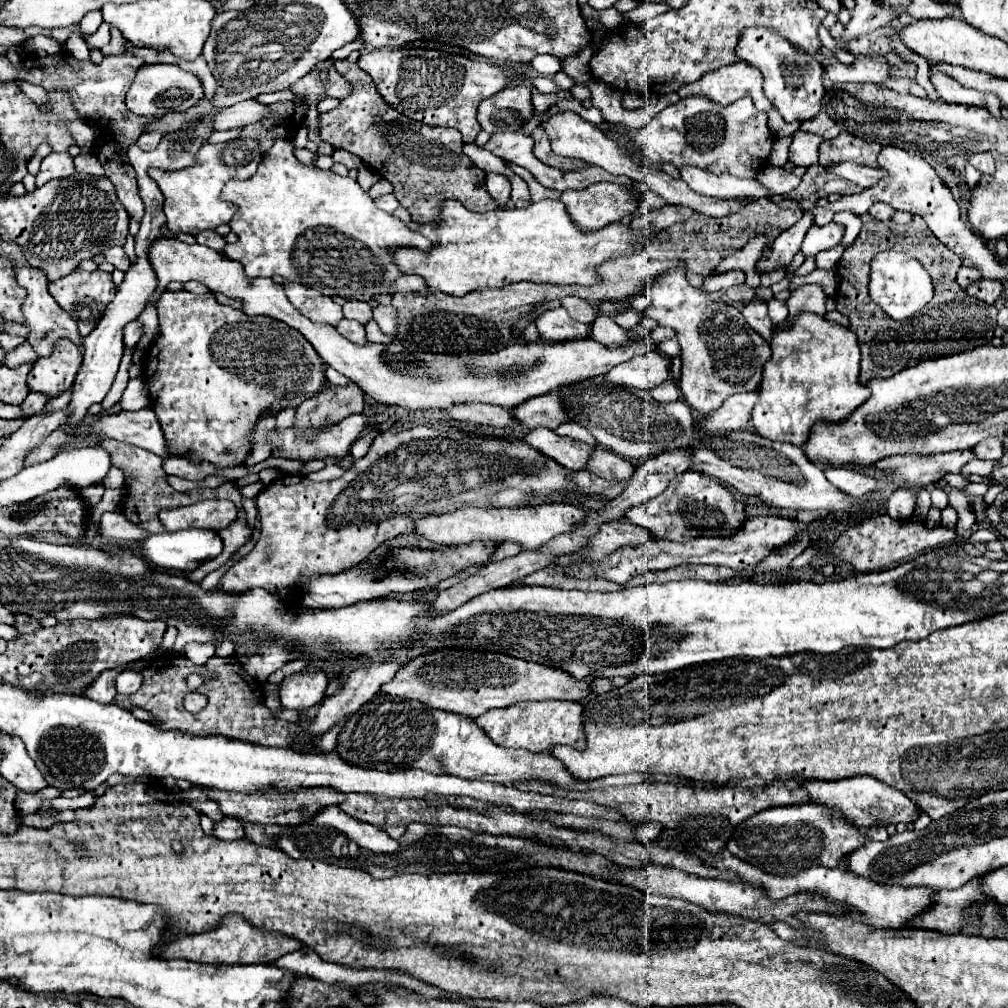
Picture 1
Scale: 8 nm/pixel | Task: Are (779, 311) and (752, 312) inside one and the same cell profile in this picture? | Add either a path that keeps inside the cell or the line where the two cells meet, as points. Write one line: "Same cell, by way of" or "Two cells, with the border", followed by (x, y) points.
Two cells, with the border (766, 301), (770, 319), (776, 327)

